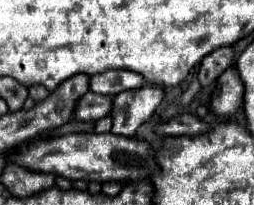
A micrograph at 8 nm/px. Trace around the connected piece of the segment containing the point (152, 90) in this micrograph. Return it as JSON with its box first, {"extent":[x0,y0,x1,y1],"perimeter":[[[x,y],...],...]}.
{"extent":[113,87,163,135],"perimeter":[[[139,87],[135,91],[123,91],[113,97],[113,129],[115,135],[135,135],[135,131],[153,115],[163,99],[159,87]]]}

